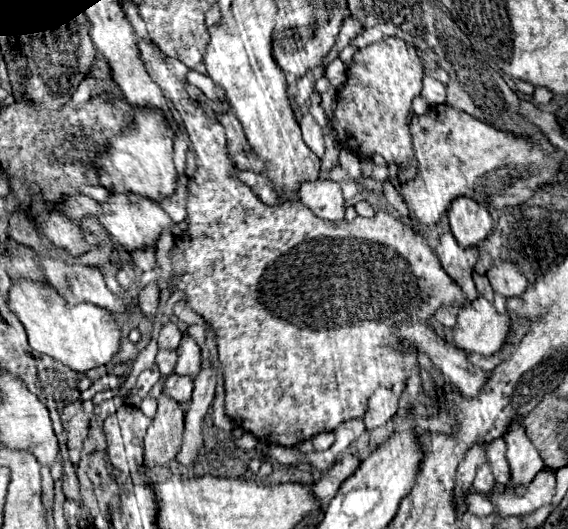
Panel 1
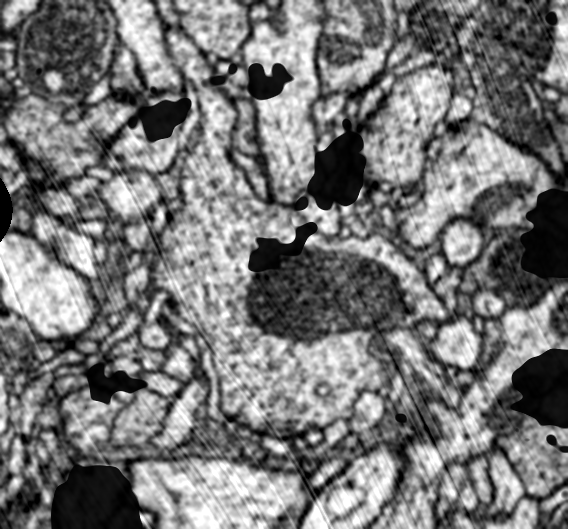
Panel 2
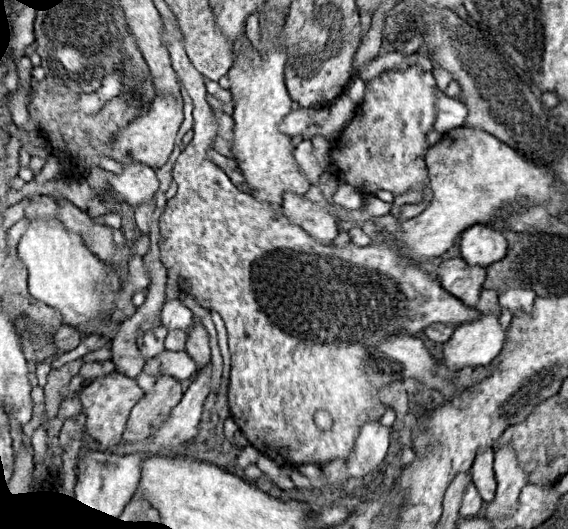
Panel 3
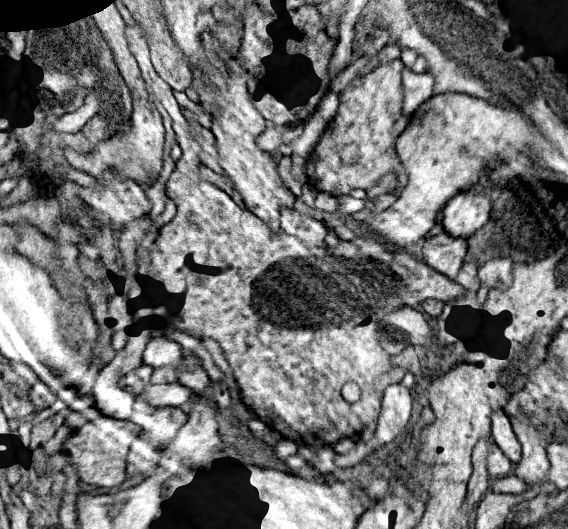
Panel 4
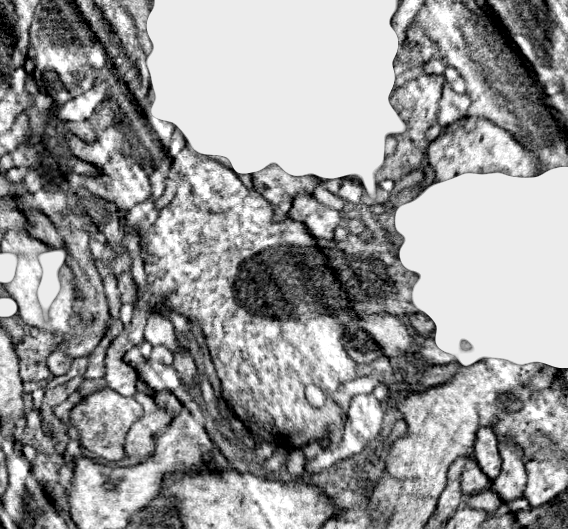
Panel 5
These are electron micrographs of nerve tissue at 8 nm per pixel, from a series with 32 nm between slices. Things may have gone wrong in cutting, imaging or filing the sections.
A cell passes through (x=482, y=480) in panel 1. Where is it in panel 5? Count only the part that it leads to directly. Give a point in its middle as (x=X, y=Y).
(x=472, y=482)

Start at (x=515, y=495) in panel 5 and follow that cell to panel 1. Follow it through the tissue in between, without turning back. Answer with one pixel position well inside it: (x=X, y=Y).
(x=525, y=462)

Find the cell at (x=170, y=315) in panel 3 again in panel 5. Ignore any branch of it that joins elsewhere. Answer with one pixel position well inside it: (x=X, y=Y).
(x=159, y=330)

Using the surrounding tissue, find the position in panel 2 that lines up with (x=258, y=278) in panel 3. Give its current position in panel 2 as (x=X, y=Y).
(x=256, y=293)

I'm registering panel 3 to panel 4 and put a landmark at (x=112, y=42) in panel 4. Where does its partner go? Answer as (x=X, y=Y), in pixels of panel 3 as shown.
(x=139, y=28)

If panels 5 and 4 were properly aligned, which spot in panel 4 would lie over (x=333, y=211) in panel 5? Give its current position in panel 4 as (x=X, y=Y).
(x=317, y=223)

